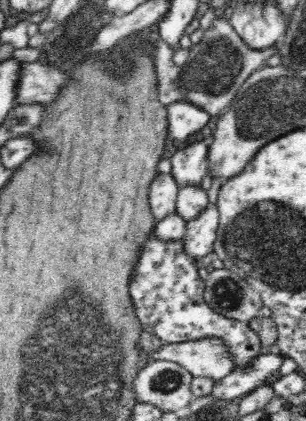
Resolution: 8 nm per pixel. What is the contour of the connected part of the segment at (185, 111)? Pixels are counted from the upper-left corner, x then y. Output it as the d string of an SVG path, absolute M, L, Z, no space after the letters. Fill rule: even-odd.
M174 103L167 107L167 135L174 143L184 145L196 133L200 133L210 116L206 112L186 103Z

